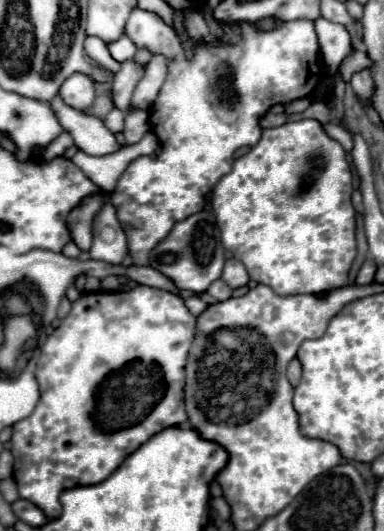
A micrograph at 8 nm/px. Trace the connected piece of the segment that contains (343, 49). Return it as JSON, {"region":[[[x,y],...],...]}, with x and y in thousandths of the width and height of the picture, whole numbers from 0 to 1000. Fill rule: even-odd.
{"region":[[[841,32],[820,40],[820,51],[826,51],[831,85],[836,85],[836,111],[852,134],[867,141],[883,130],[888,115],[924,96],[914,85],[914,66],[893,47],[862,43]]]}

